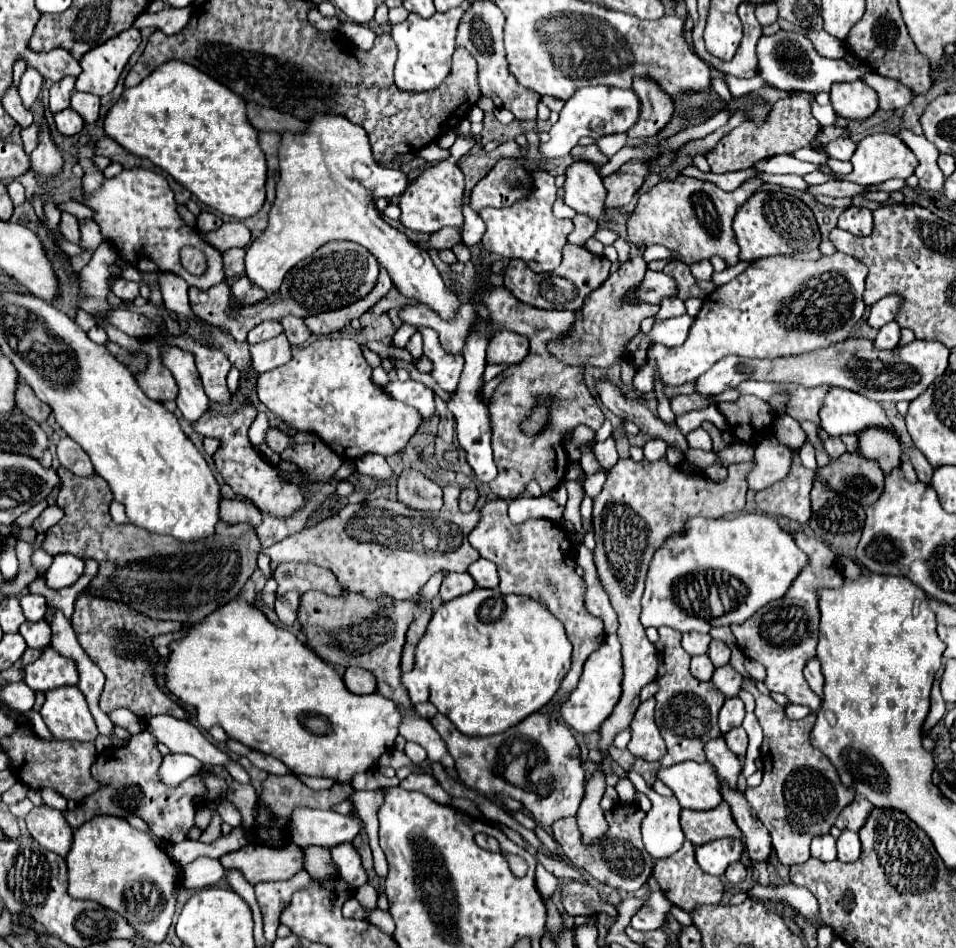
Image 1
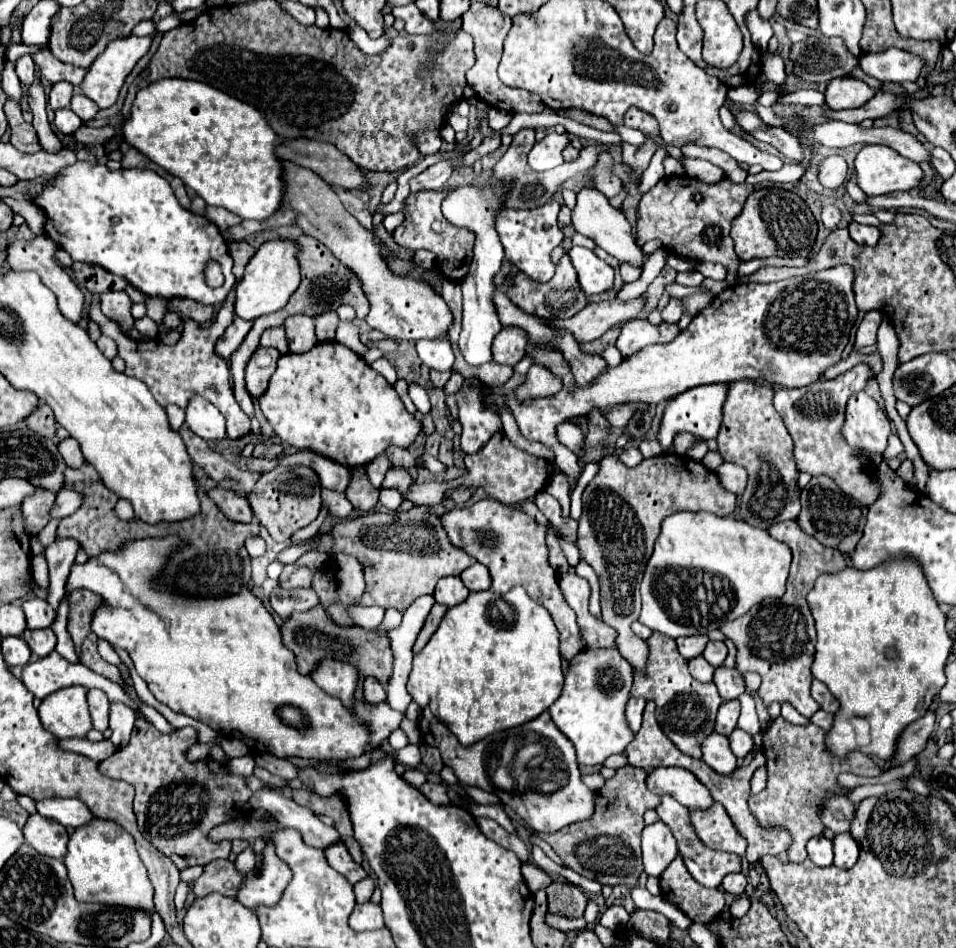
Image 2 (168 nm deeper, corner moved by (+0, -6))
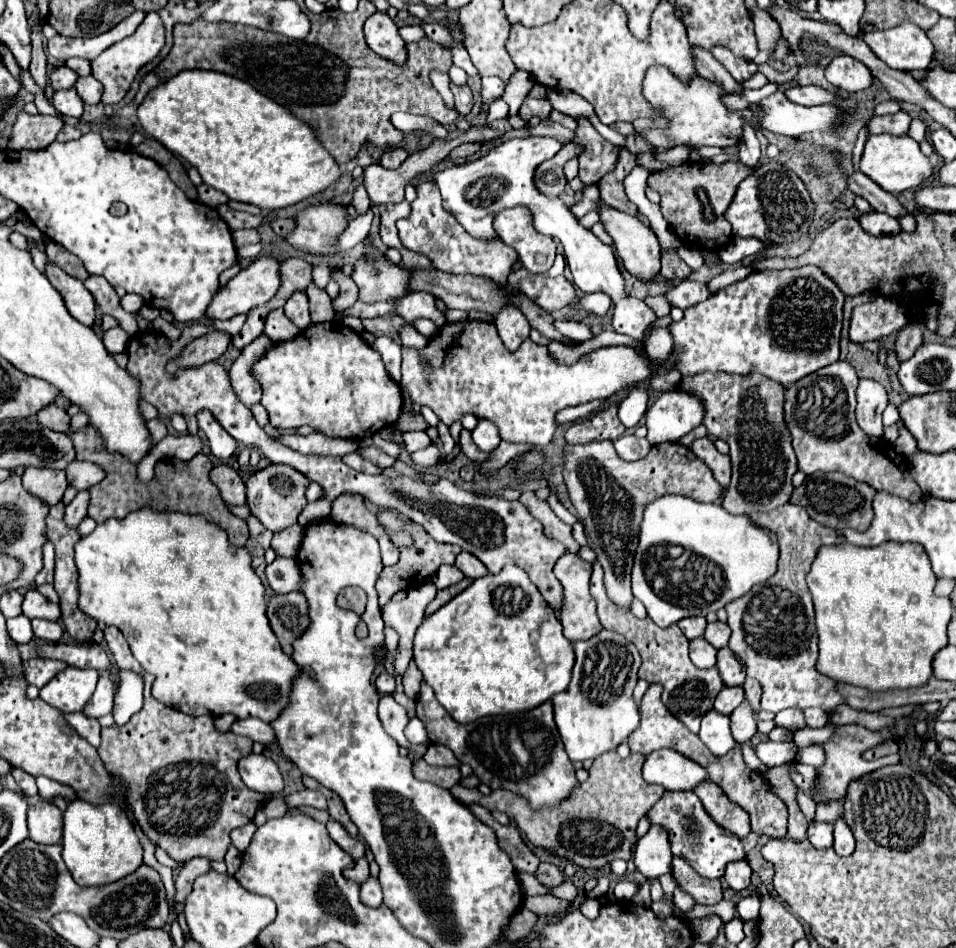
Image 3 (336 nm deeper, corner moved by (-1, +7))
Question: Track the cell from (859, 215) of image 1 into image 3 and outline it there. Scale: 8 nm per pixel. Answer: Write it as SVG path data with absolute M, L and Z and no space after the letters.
M874 210L868 212L868 214L864 214L864 216L860 216L858 222L860 222L860 226L862 226L866 232L870 232L870 234L874 234L874 236L900 234L900 232L902 232L902 228L900 228L900 224L898 224L896 218L878 214L878 212L874 212Z

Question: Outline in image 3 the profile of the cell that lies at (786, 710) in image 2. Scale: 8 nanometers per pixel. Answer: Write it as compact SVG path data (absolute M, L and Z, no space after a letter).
M806 708L804 716L806 716L806 726L810 726L810 728L822 728L828 720L826 712L820 708Z

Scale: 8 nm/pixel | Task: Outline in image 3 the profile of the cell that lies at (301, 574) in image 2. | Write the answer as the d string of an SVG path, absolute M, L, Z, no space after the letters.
M294 524L294 526L286 528L286 530L274 532L274 536L272 536L272 548L278 552L278 556L294 558L298 548L300 548L302 534L304 534L304 528L300 524Z

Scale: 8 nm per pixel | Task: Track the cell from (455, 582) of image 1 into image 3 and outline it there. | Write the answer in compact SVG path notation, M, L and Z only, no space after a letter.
M440 566L438 572L434 574L434 584L438 590L442 590L452 584L458 584L462 578L464 578L464 574L456 566Z

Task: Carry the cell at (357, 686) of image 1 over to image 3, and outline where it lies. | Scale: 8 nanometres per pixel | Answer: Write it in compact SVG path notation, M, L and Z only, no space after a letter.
M380 672L378 678L376 678L376 690L380 694L392 694L396 688L396 682L394 682L394 676L388 674L388 672Z

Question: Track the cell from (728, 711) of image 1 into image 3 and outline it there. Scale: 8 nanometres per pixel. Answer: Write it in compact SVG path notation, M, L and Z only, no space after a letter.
M724 686L724 688L720 690L720 694L716 696L714 708L716 708L718 712L722 712L722 714L730 714L742 700L744 700L744 690L742 690L742 686L734 686L734 688Z

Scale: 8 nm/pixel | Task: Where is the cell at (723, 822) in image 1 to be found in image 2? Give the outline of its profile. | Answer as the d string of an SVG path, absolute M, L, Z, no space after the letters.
M713 803L707 811L701 811L701 809L691 811L689 817L691 817L691 825L693 825L697 837L707 847L745 855L747 841L743 841L743 837L737 833L737 829L733 827L723 805Z

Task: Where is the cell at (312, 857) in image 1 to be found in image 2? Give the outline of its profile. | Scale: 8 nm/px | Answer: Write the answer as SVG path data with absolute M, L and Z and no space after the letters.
M247 847L243 853L239 853L235 865L237 865L237 869L241 873L253 873L255 871L255 865L257 865L257 857L253 853L253 847Z

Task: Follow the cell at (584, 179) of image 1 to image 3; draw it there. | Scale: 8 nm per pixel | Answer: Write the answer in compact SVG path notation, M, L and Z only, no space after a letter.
M604 202L600 204L598 214L600 214L602 224L606 226L606 232L608 232L608 234L612 236L612 240L614 240L614 248L616 248L618 256L622 258L624 268L626 268L636 280L640 280L642 284L654 282L656 274L658 274L661 269L660 244L658 244L656 234L654 234L646 224L642 224L636 216L626 216L624 212L612 212L612 208L608 208Z

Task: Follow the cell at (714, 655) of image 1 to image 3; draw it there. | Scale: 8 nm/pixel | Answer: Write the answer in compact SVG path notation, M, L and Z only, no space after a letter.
M714 622L714 624L708 624L706 626L706 632L704 632L704 638L716 648L724 648L728 644L728 638L730 638L730 626L726 622Z

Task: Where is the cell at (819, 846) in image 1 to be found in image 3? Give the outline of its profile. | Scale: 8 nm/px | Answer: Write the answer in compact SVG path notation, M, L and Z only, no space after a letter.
M810 822L808 842L814 848L830 848L832 846L832 824L830 822Z

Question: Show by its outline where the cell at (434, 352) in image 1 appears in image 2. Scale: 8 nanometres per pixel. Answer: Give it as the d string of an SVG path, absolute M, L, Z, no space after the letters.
M419 339L415 343L419 359L435 371L451 371L453 369L453 349L449 345L449 341L427 341L427 339Z

